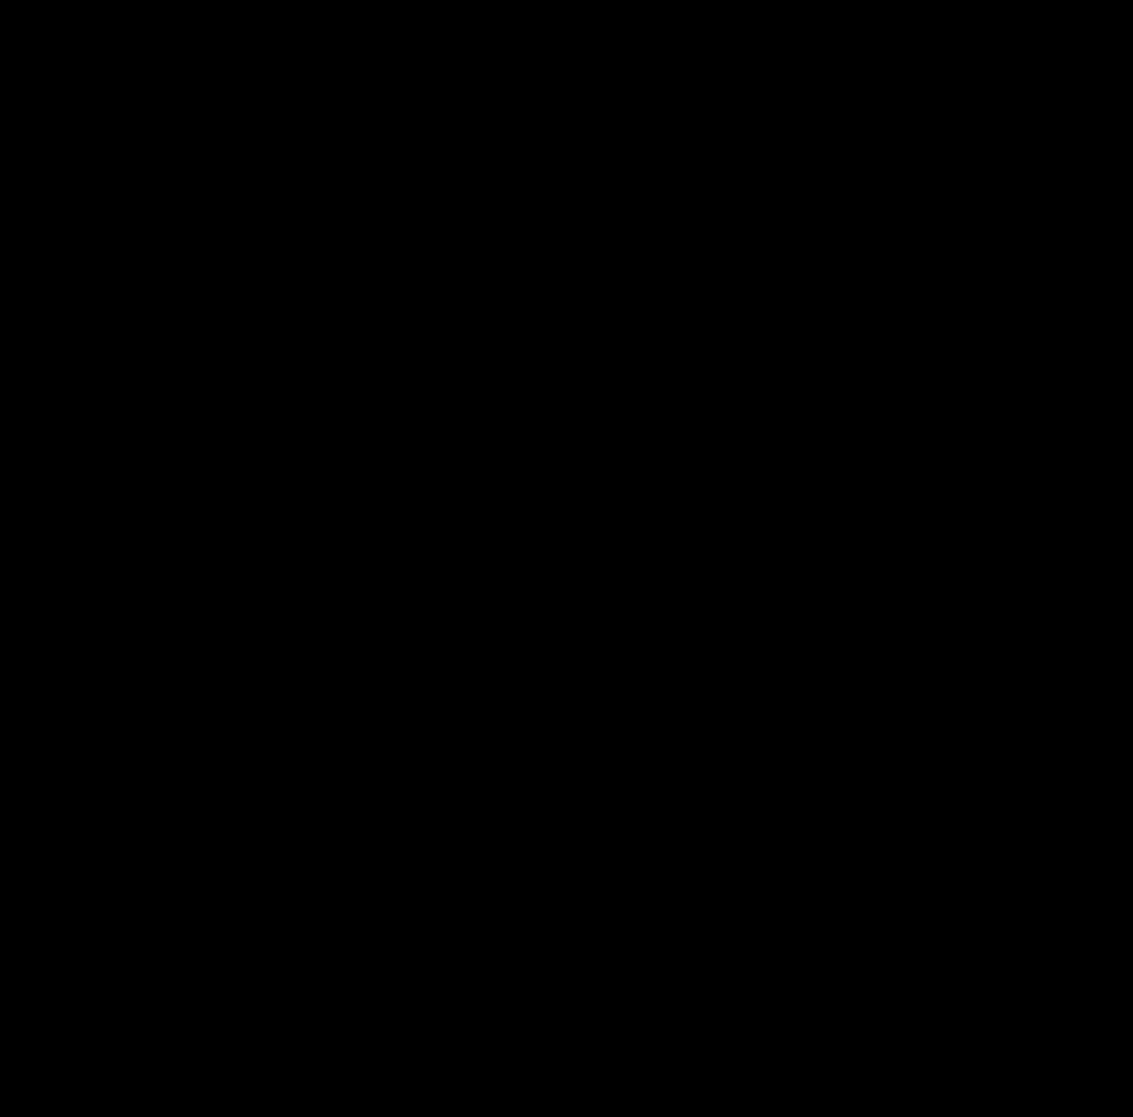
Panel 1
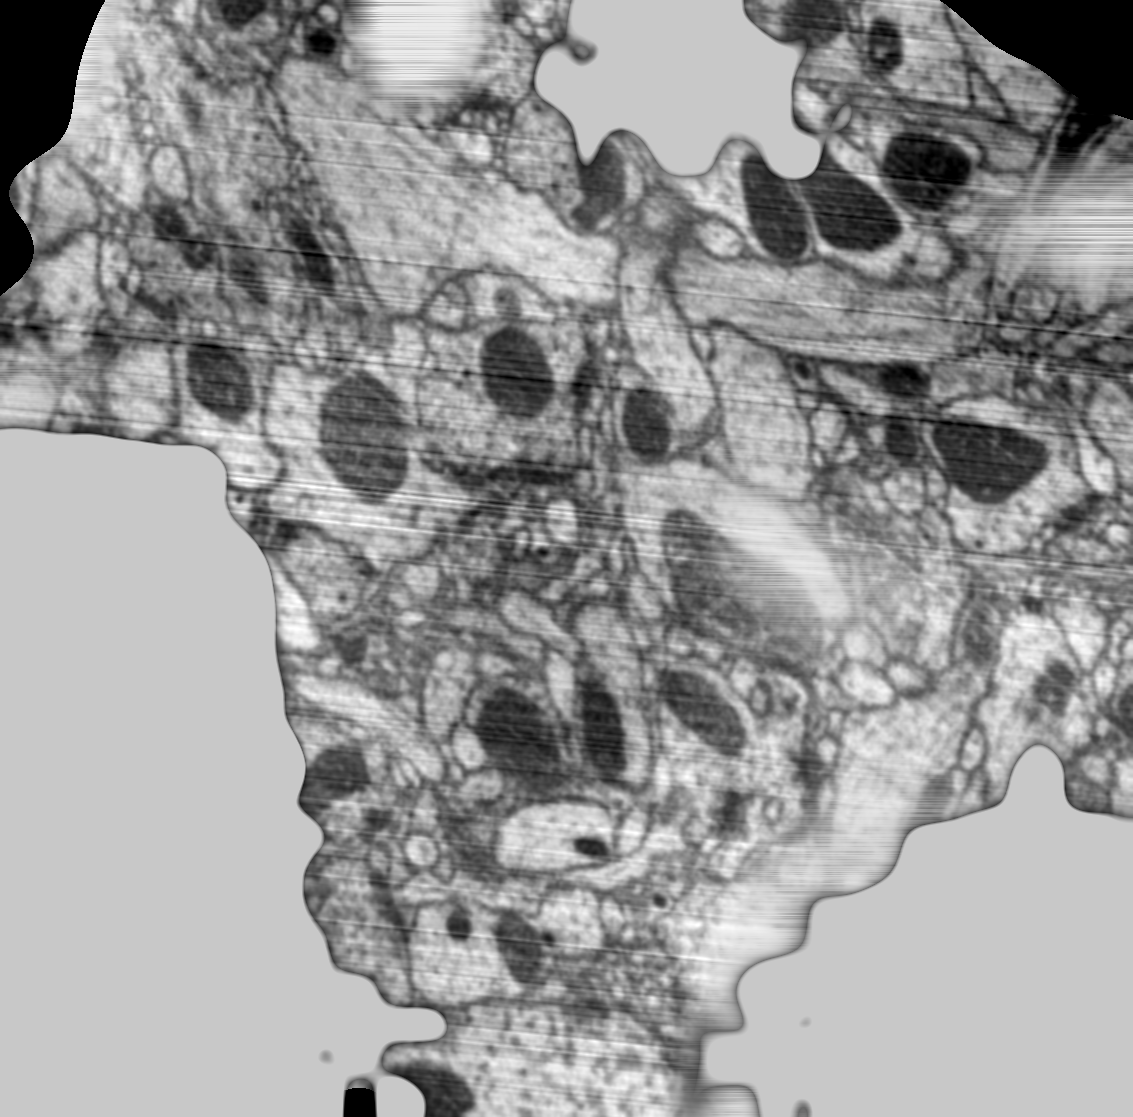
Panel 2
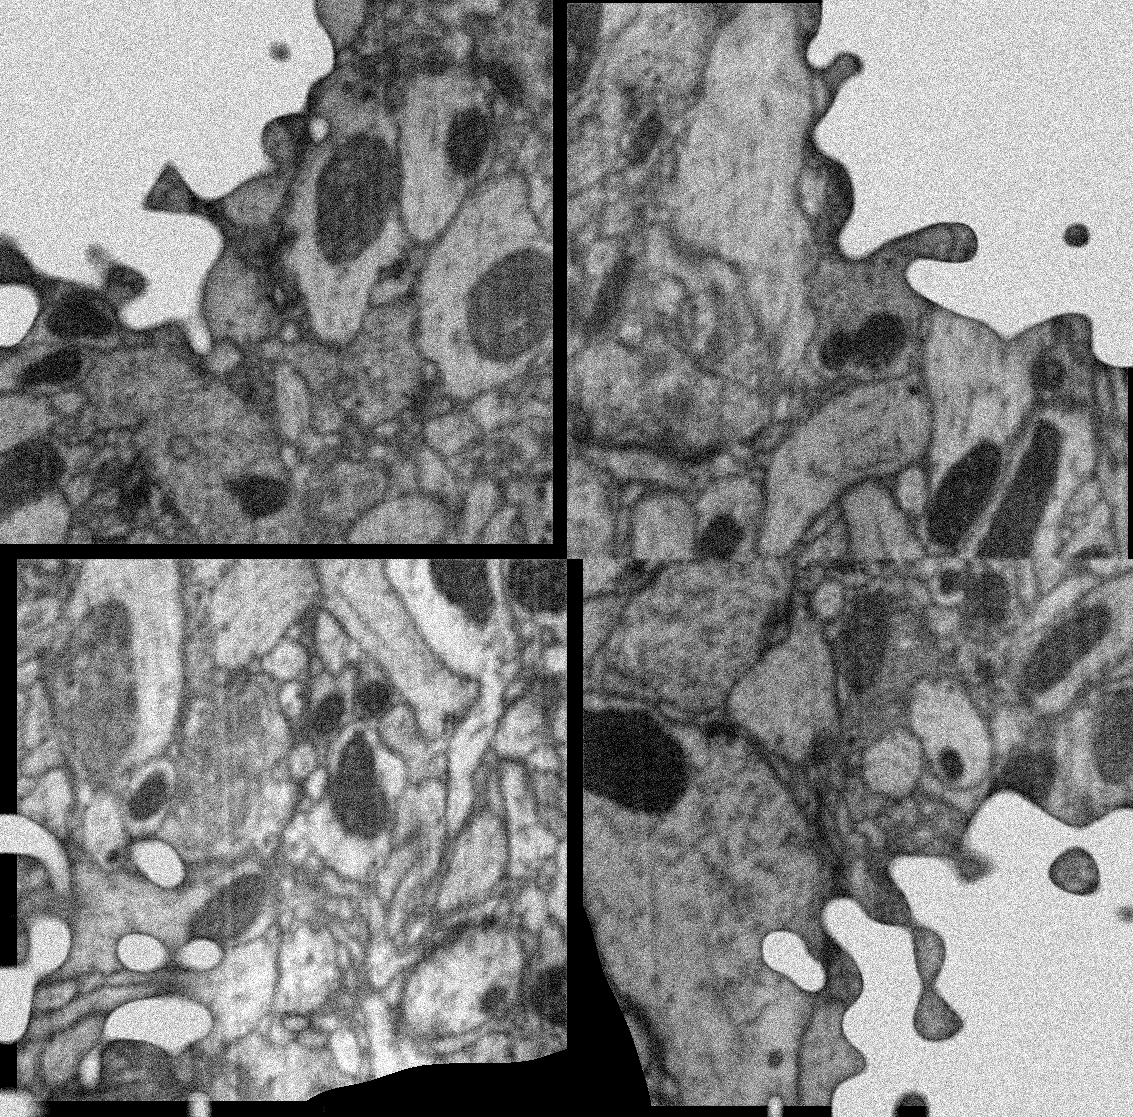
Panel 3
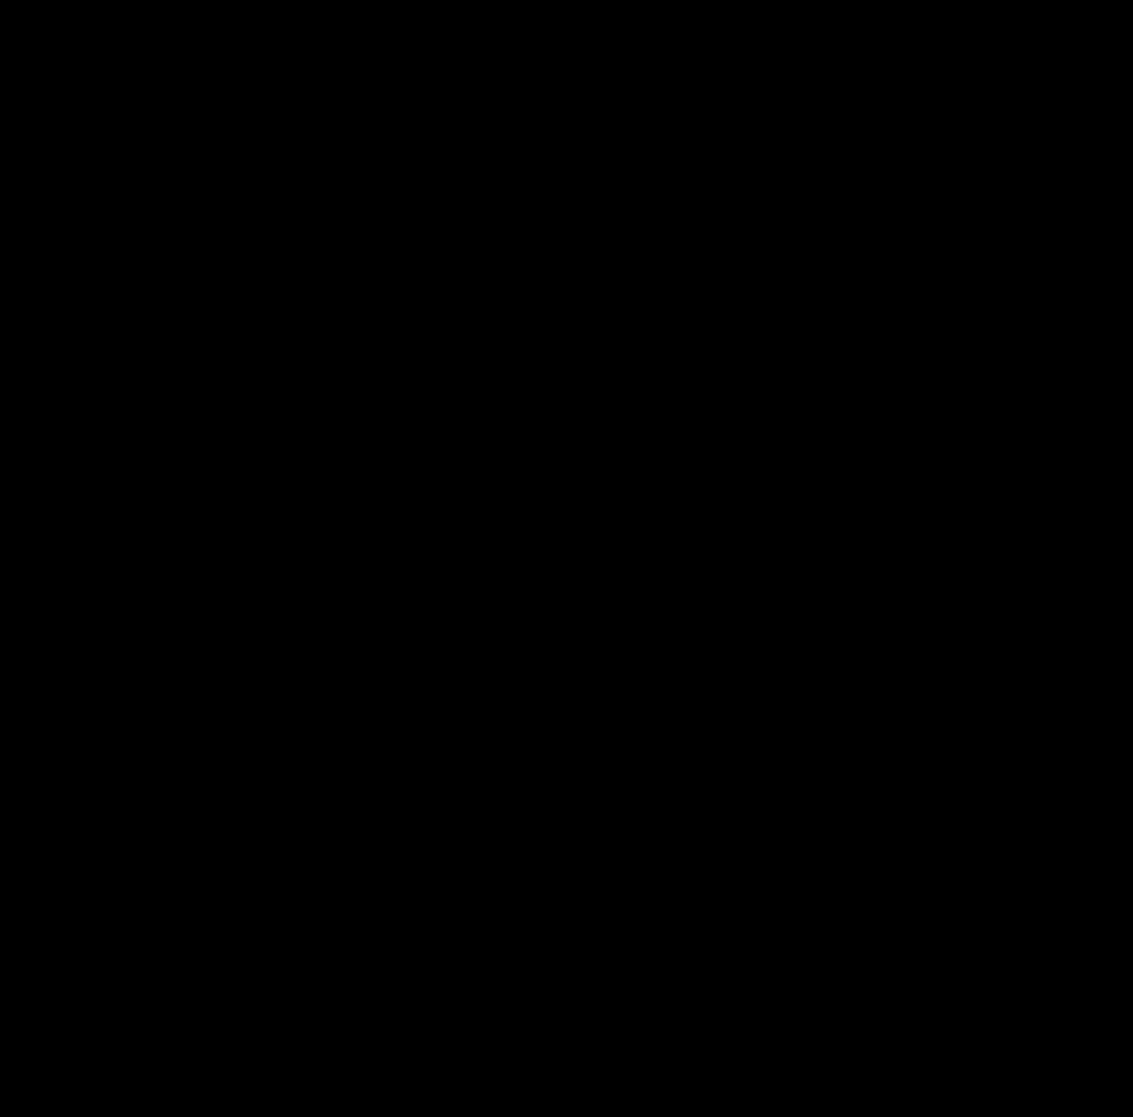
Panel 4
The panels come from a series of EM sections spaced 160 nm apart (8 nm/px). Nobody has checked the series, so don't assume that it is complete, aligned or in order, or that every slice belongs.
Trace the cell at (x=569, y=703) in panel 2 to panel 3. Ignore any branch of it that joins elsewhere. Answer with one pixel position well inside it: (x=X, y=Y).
(x=1066, y=594)

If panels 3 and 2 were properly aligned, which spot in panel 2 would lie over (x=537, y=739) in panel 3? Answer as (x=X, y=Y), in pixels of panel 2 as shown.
(x=1048, y=279)

